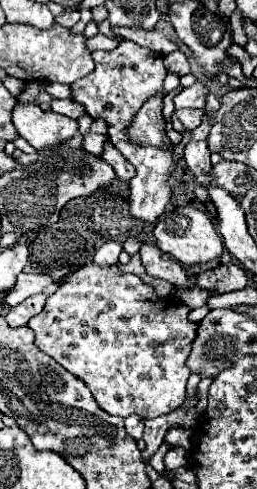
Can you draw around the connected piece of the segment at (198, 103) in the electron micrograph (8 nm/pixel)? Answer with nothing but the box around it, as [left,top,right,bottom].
[173,83,209,109]

